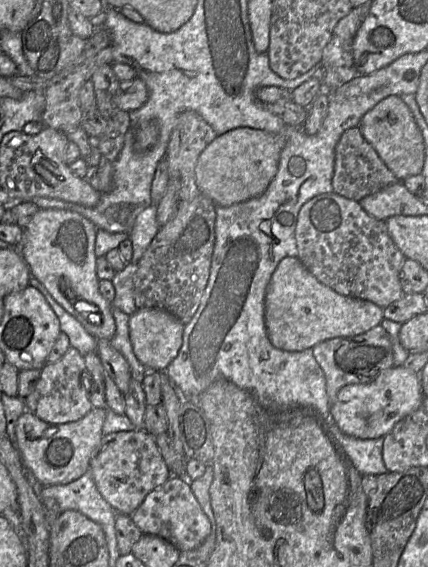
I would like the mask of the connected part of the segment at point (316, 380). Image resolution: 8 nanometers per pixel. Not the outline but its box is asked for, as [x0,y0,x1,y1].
[165,132,387,475]

